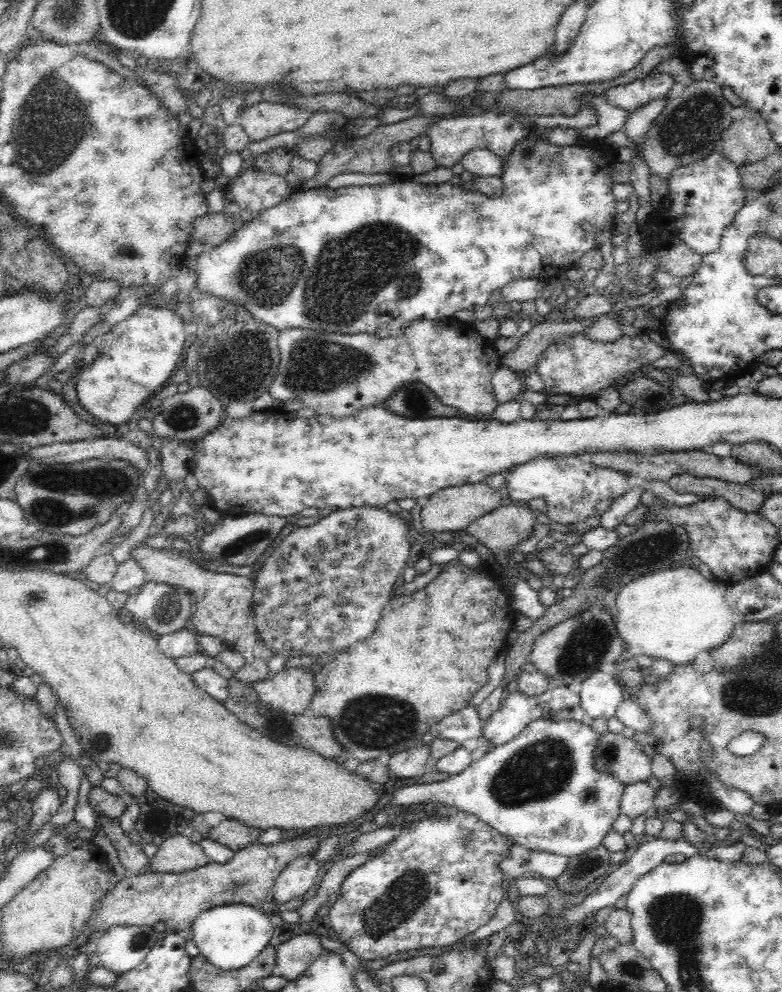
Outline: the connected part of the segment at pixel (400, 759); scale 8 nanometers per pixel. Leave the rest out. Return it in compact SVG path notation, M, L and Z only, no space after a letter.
M416 744L393 754L389 760L388 770L398 778L422 776L428 756L430 756L430 745Z

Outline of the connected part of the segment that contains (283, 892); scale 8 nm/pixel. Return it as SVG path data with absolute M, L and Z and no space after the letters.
M300 856L288 864L276 877L272 888L276 902L282 904L280 908L292 898L304 896L314 886L319 870L316 858L311 856Z

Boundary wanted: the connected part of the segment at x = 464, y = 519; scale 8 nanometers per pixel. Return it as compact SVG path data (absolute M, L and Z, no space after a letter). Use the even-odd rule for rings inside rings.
M484 483L463 484L457 487L448 487L429 496L422 502L421 520L424 528L430 532L444 532L453 535L456 530L466 529L471 522L483 514L498 508L502 504L497 489Z

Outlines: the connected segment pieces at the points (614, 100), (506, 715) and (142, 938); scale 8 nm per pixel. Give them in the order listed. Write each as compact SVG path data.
M652 70L646 78L611 87L602 96L606 102L630 112L652 101L668 97L674 83L672 75Z
M564 684L550 685L549 689L538 696L528 696L518 689L515 692L510 692L509 695L504 696L502 706L499 710L494 712L484 724L482 724L482 734L492 748L506 744L509 740L516 738L524 728L528 727L530 722L538 720L546 716L553 720L574 720L575 722L587 722L589 719L584 713L584 709L580 704L580 697L578 694L570 691Z
M120 925L109 928L97 944L100 966L121 975L136 968L160 934L153 927Z

